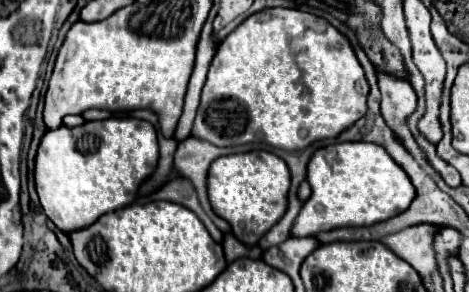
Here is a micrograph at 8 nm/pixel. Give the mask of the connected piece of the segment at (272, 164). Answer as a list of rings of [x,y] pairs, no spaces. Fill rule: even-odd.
[[[248,151],[214,159],[208,175],[210,203],[222,219],[232,227],[232,233],[246,245],[256,245],[258,239],[286,213],[288,207],[290,171],[286,163],[268,151]]]

